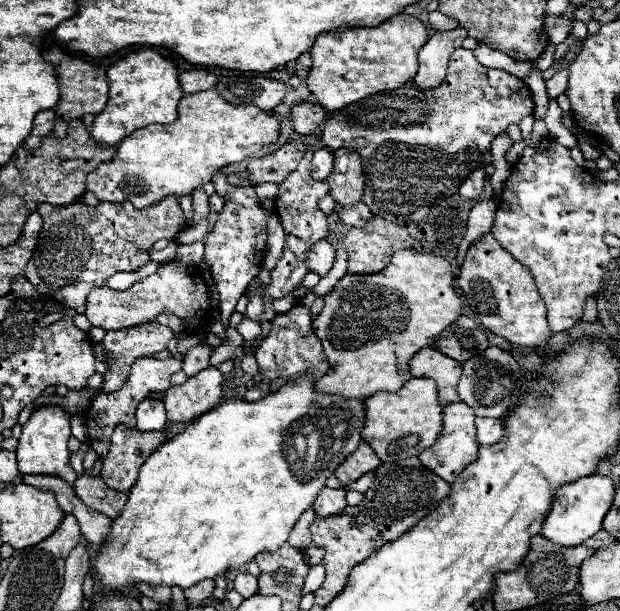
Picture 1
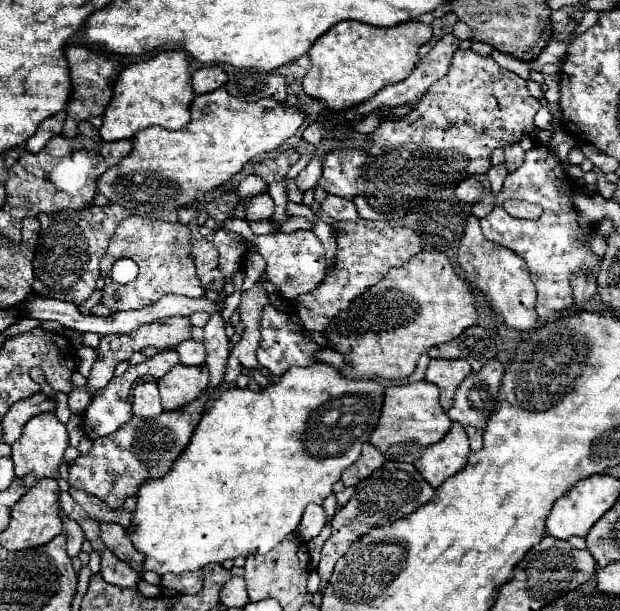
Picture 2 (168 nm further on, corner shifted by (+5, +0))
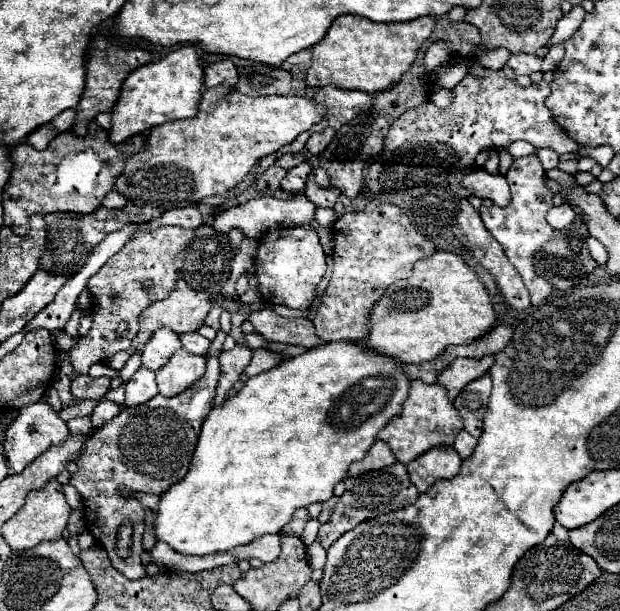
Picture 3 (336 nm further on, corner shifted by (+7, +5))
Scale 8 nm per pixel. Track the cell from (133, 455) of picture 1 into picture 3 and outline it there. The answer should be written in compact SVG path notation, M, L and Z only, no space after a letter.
M206 356L208 368L206 374L188 390L174 398L154 396L152 400L122 408L116 418L112 418L108 424L104 424L94 436L88 440L84 454L78 460L78 472L72 474L70 484L80 492L82 504L84 504L84 520L88 532L100 542L114 566L118 554L114 550L114 538L116 530L122 524L124 518L132 520L134 536L132 536L132 554L128 562L122 564L142 564L140 554L142 548L142 534L144 534L144 508L134 498L122 498L118 496L118 488L128 488L130 492L146 492L146 494L162 494L172 484L180 482L190 466L192 460L192 446L198 444L200 426L206 420L208 412L212 410L214 402L214 390L220 376L218 356Z

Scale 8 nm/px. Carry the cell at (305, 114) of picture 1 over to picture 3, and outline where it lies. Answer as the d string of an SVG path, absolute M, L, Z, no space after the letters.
M326 128L324 132L314 132L306 142L306 150L312 156L320 156L326 150L326 146L332 142L332 138L334 138L334 130L332 128Z

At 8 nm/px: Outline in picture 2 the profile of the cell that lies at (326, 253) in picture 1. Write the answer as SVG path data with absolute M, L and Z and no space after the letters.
M294 231L294 233L272 233L272 235L248 235L248 241L256 245L258 253L266 259L266 277L276 285L282 297L294 301L300 293L312 291L326 275L326 257L324 247L312 231Z

